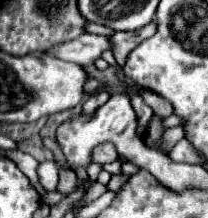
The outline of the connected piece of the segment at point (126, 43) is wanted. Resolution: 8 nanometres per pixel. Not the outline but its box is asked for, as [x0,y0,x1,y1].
[110,21,156,67]

